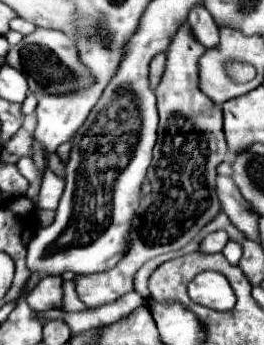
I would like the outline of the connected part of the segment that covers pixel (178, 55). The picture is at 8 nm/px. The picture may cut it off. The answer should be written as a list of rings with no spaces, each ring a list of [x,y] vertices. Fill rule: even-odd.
[[[183,21],[177,29],[177,33],[171,37],[171,43],[167,47],[167,67],[165,73],[155,89],[157,95],[157,109],[159,109],[159,137],[153,149],[153,161],[147,171],[147,181],[151,183],[151,193],[143,195],[139,201],[139,209],[133,215],[131,231],[129,231],[129,247],[123,259],[109,271],[93,273],[93,275],[77,275],[75,279],[75,291],[79,299],[87,307],[97,307],[105,303],[113,303],[115,299],[123,297],[133,289],[133,277],[139,271],[139,267],[149,261],[151,257],[157,257],[161,253],[169,253],[175,249],[185,247],[199,229],[219,213],[219,199],[215,193],[215,177],[217,177],[217,165],[225,161],[227,157],[227,143],[223,135],[223,113],[221,107],[213,105],[209,97],[205,97],[199,91],[199,77],[197,77],[197,61],[203,55],[203,45],[195,41],[195,35],[191,33],[191,27],[187,21]]]

